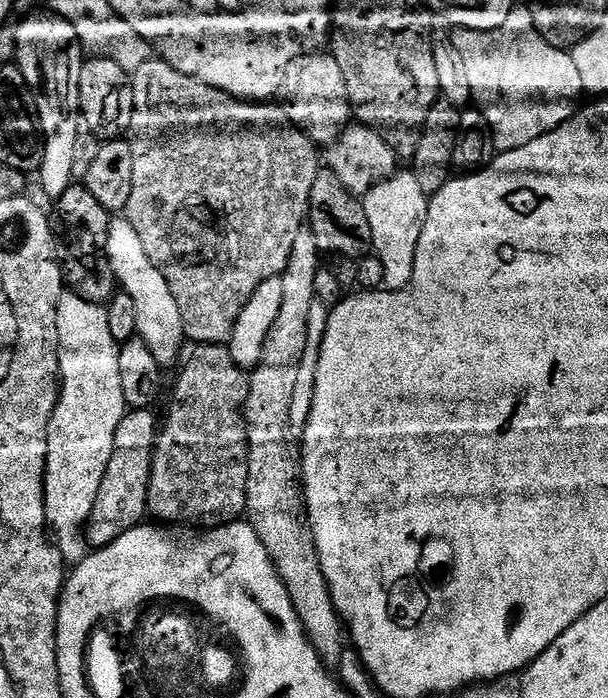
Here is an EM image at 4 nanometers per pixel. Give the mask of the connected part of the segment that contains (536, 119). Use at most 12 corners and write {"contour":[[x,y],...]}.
{"contour":[[531,7],[494,30],[457,28],[497,153],[575,116],[571,51]]}

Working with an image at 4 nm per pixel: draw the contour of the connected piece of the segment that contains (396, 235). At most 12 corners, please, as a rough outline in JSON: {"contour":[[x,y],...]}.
{"contour":[[410,170],[362,197],[384,288],[414,274],[429,196]]}

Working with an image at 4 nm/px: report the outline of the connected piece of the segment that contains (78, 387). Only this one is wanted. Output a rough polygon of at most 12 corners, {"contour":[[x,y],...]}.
{"contour":[[58,302],[44,505],[69,565],[126,411],[107,307]]}

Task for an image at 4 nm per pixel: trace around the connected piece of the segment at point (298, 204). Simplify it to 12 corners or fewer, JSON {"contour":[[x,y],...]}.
{"contour":[[131,73],[126,219],[193,345],[280,276],[322,167],[272,102]]}

